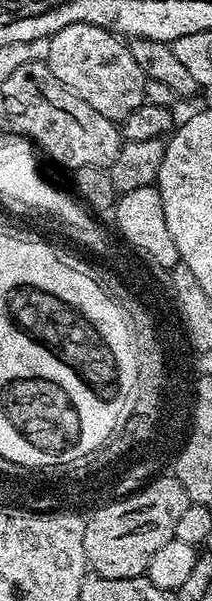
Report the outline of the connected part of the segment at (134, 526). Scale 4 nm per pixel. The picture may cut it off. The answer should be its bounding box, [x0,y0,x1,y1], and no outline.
[84,477,190,580]

